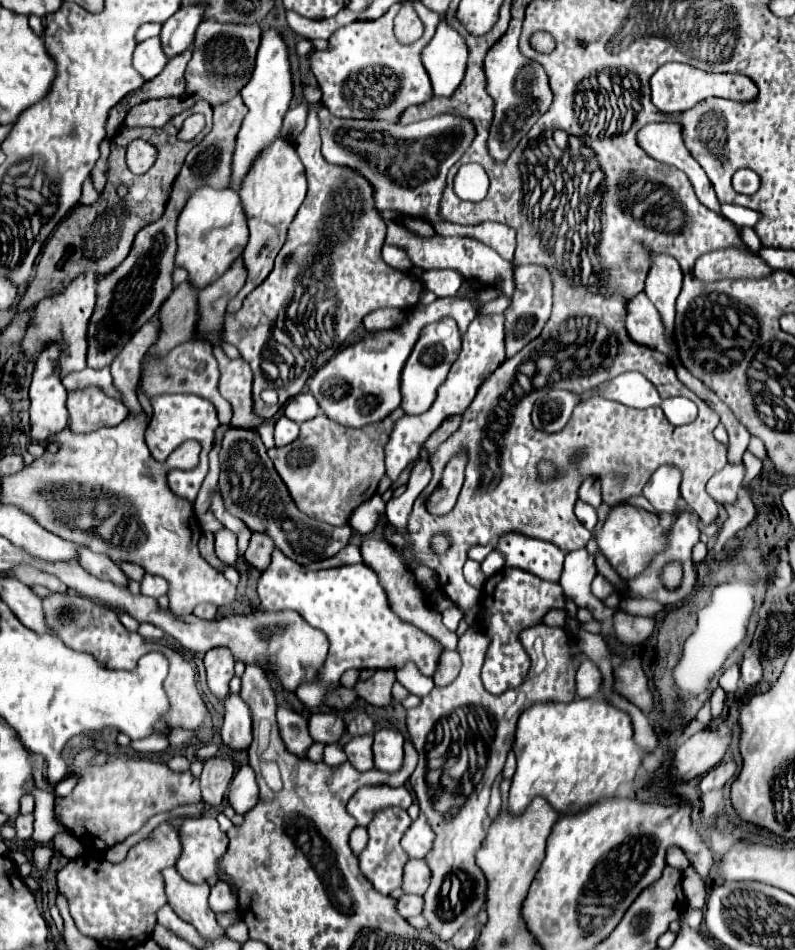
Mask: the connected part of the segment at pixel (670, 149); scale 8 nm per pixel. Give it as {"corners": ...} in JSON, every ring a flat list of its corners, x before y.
{"corners":[[667,122,648,124,638,132,637,141,648,155,687,173,699,201,707,209,719,213,719,201,715,189,707,179,703,167,687,151,680,125]]}

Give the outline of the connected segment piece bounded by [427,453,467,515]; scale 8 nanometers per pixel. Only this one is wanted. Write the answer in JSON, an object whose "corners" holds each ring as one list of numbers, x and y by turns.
{"corners":[[463,453,447,463,439,487,427,499,427,511,431,515,447,515,455,507,457,495,459,495,461,485,463,485,465,463,467,463,467,457]]}

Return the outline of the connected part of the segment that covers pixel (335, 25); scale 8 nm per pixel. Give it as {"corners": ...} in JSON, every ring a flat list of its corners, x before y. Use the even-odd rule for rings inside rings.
{"corners":[[341,9,337,15,325,19,308,19,293,11,287,11,289,27,305,39,328,40,340,27,348,25,357,19,357,15,349,9]]}

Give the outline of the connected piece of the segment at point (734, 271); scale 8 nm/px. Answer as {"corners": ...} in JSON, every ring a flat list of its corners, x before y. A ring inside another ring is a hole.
{"corners":[[739,249,713,251,705,253,695,263,695,277,703,281,719,281,719,279,739,279,739,277,757,277,769,275,771,267,753,255,747,255]]}

